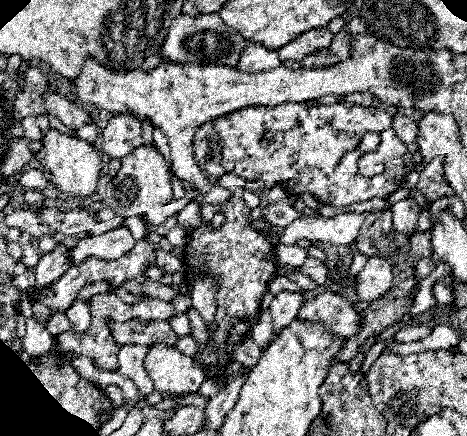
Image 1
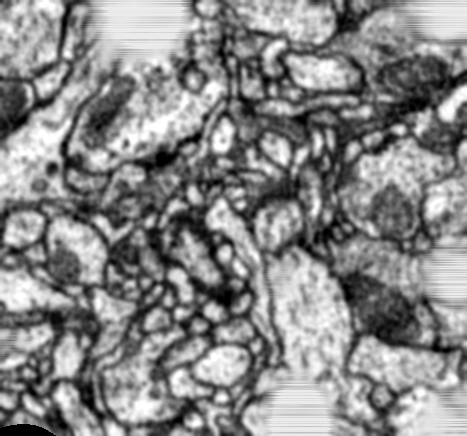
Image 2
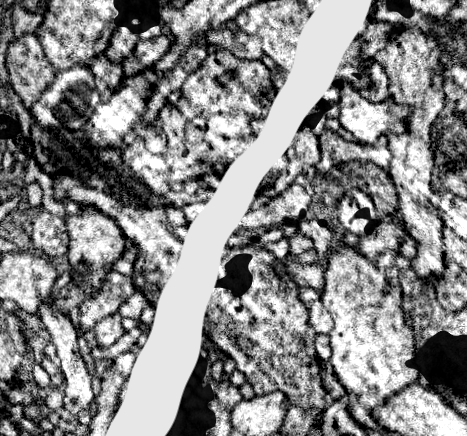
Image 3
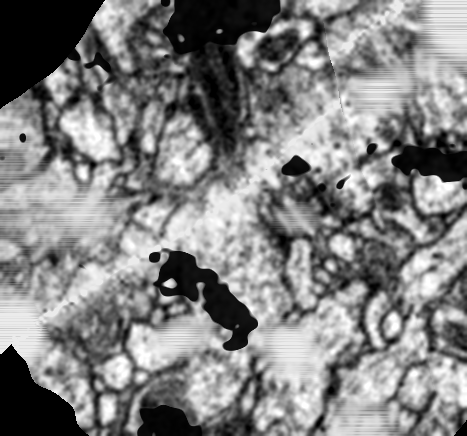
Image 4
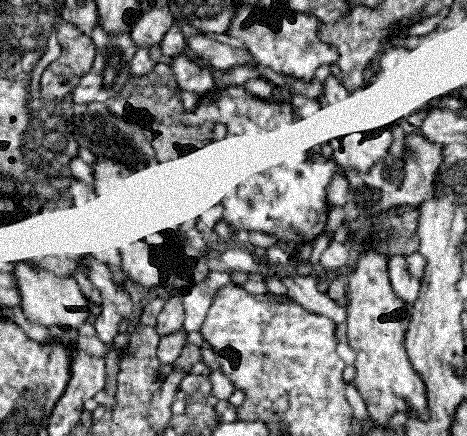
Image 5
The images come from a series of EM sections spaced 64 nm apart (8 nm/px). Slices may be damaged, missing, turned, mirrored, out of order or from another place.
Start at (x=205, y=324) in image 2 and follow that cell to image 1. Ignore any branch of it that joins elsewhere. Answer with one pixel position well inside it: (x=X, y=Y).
(x=180, y=324)

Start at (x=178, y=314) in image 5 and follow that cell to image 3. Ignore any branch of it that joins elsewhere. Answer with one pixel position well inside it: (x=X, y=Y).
(x=117, y=288)

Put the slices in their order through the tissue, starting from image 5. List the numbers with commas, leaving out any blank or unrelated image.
5, 4, 3, 1, 2

